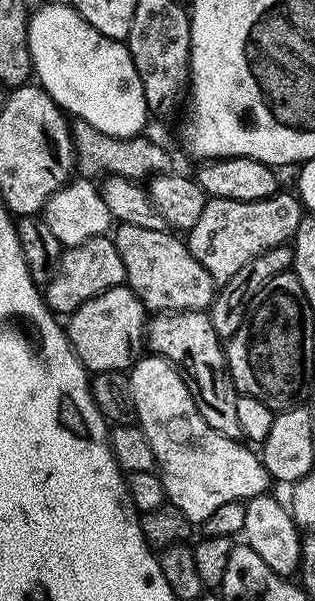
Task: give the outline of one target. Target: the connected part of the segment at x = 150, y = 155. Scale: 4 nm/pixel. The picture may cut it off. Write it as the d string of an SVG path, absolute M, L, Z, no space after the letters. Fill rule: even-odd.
M77 122L75 128L70 131L73 143L76 147L76 171L84 179L95 180L98 176L108 173L118 175L128 181L142 181L157 174L169 174L172 170L171 155L158 143L146 138L146 135L135 136L130 139L115 138L110 134L104 134L94 129L88 123Z

